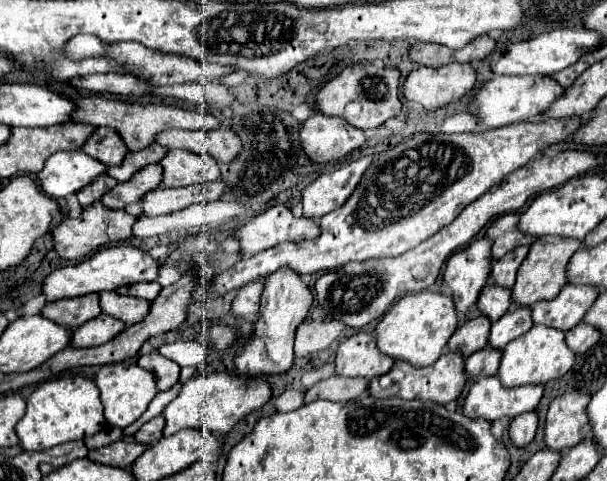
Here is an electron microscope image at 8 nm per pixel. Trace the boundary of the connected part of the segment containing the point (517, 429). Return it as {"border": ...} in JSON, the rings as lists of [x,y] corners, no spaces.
{"border":[[[525,412],[525,414],[515,416],[511,422],[511,428],[509,428],[509,436],[511,436],[513,444],[527,446],[535,438],[537,424],[539,424],[537,412]]]}

